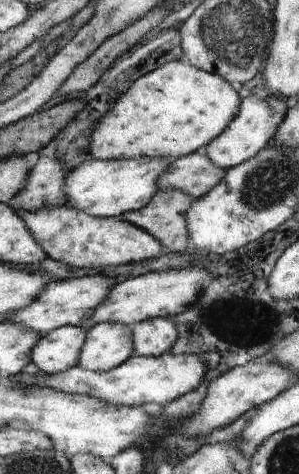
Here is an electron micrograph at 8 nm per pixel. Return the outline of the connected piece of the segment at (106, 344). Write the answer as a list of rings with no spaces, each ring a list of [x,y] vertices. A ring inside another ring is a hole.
[[[96,323],[86,332],[78,366],[92,371],[110,371],[134,355],[130,326],[122,323]]]

